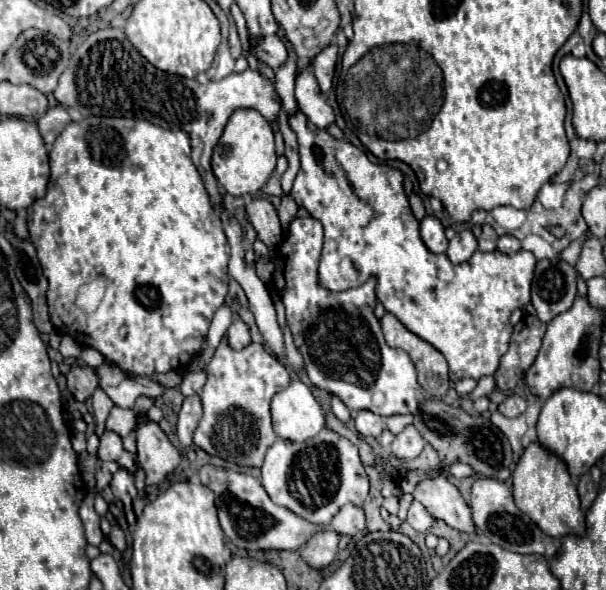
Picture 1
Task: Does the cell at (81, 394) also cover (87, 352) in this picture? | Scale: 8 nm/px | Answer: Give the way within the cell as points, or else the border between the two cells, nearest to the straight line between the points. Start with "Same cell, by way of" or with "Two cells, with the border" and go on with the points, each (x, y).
Two cells, with the border (78, 362), (81, 364), (89, 365), (90, 367), (93, 367), (96, 370)

